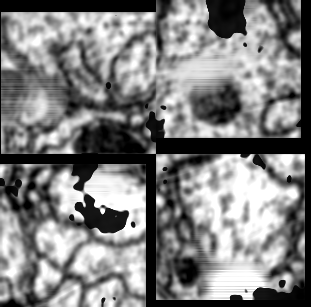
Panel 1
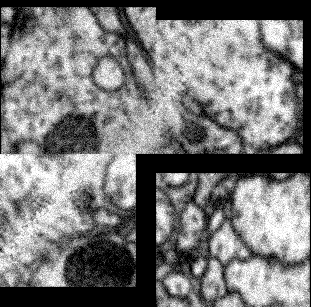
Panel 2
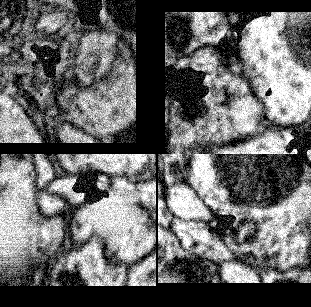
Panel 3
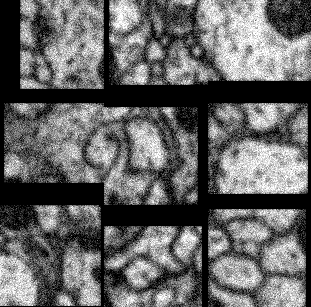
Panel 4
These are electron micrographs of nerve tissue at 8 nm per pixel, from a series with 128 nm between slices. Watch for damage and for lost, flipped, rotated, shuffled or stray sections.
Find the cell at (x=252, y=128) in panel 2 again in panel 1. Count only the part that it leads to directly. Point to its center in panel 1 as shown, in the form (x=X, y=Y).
(x=244, y=219)

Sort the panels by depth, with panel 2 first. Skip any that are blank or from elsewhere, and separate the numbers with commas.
2, 1, 4, 3

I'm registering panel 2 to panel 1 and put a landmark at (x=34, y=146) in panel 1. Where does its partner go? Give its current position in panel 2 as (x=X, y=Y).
(x=29, y=263)

